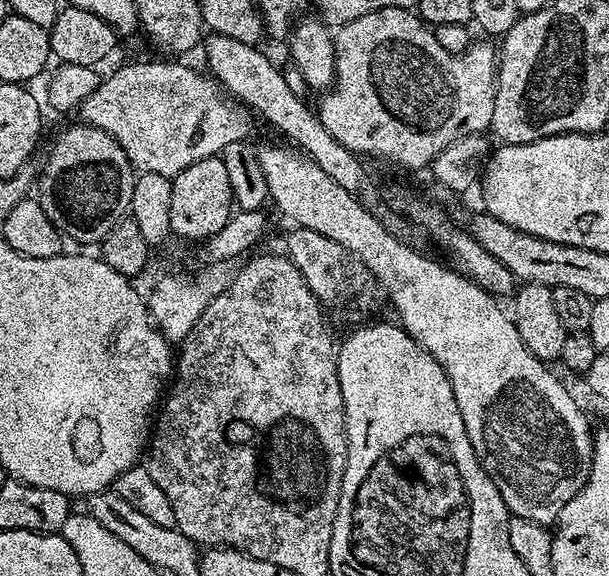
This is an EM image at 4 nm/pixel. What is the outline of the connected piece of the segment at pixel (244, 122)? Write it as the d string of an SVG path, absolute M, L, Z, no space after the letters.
M168 61L172 62L132 62L129 66L118 67L85 102L79 103L78 114L87 125L102 128L114 136L137 171L158 172L173 179L178 172L190 168L190 164L223 155L230 144L245 141L252 130L252 122L243 109L235 110L231 106L233 103L215 78L207 73L199 74L192 66L183 66L180 63L183 61Z

